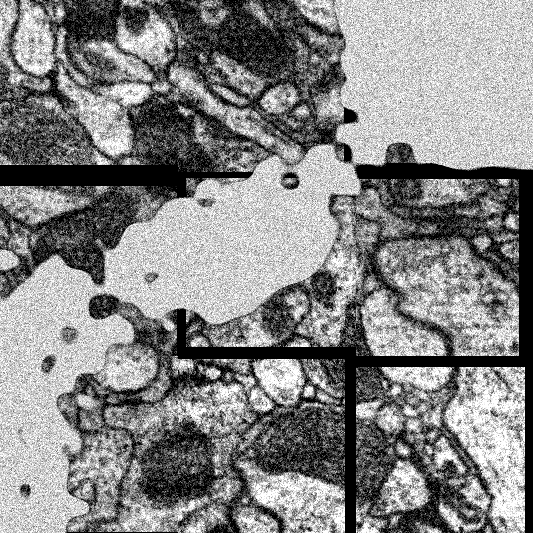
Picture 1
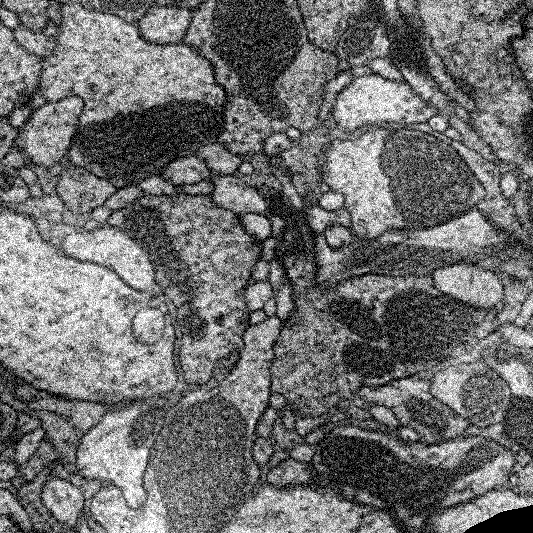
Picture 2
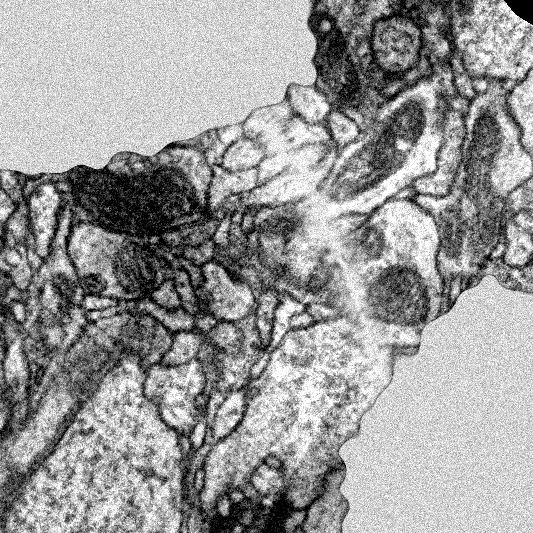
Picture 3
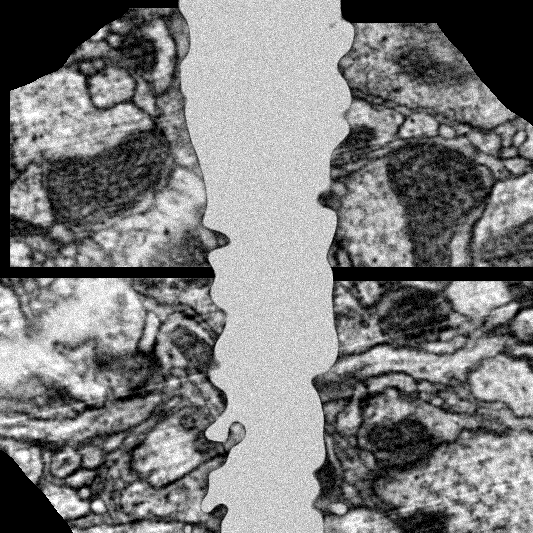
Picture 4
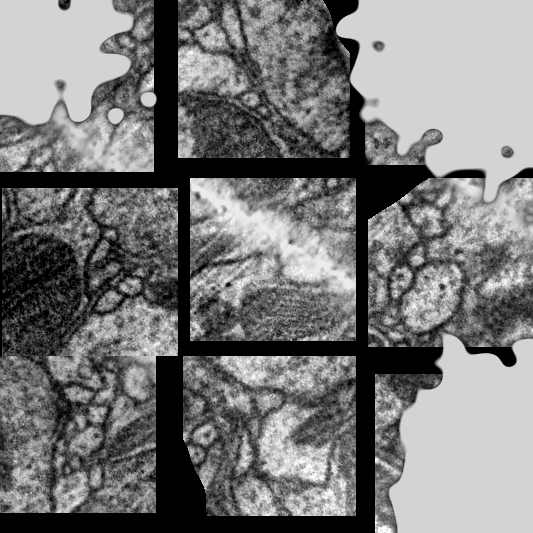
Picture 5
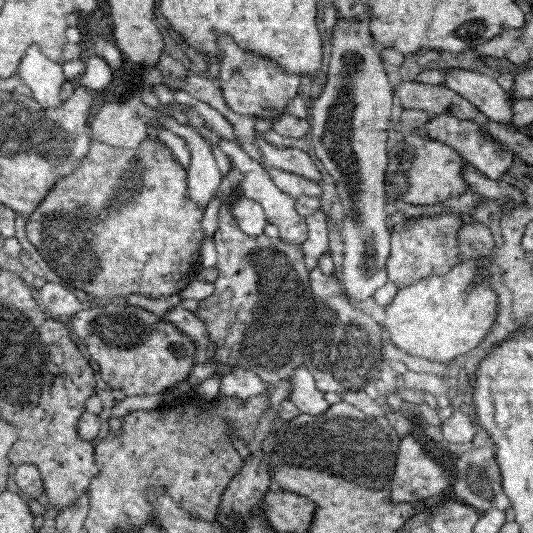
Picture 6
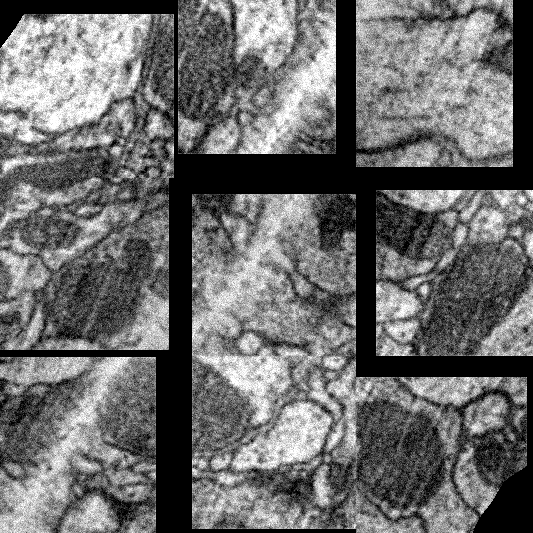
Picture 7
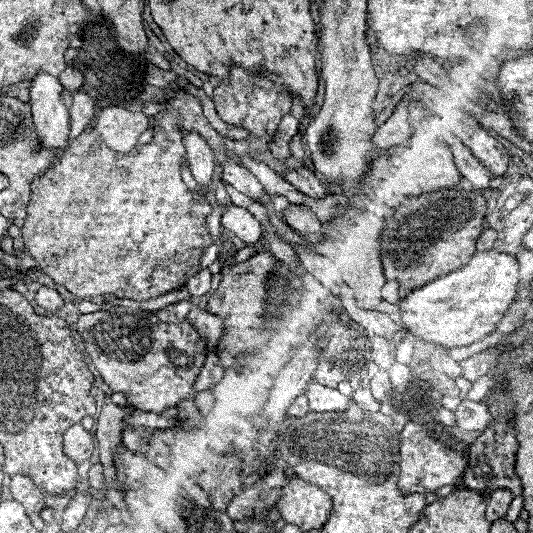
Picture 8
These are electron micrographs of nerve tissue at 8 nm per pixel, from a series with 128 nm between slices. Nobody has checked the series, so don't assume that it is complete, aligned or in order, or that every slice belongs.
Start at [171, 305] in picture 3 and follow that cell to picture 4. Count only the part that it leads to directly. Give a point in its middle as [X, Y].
[449, 369]

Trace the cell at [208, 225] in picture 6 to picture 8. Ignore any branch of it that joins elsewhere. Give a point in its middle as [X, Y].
[215, 224]

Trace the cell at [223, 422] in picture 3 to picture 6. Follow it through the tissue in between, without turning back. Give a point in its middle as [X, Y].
[204, 178]

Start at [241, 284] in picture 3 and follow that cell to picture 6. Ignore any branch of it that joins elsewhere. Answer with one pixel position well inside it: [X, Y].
[305, 207]

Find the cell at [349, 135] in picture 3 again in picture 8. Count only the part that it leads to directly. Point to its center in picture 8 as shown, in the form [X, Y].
[300, 407]

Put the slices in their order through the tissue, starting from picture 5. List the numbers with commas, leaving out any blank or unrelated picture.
5, 2, 7, 1, 4, 6, 8, 3

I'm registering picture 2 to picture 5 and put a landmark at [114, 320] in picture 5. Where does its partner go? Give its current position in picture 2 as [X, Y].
[286, 484]

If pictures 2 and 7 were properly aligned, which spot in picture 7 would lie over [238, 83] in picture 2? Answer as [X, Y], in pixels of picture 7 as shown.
[391, 415]

